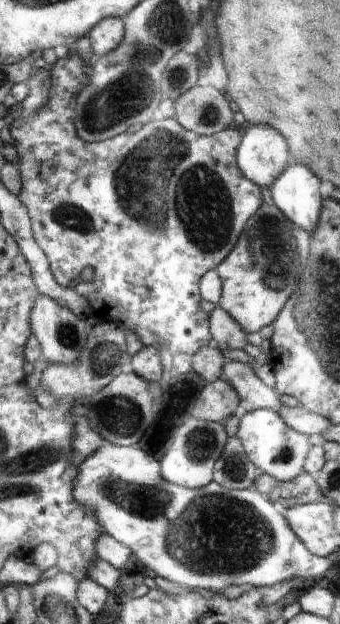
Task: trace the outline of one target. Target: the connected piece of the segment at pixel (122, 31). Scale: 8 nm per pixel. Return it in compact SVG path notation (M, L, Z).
M122 18L102 20L102 24L98 24L89 36L96 55L108 56L114 52L118 44L122 44L122 40L126 38L126 31Z

